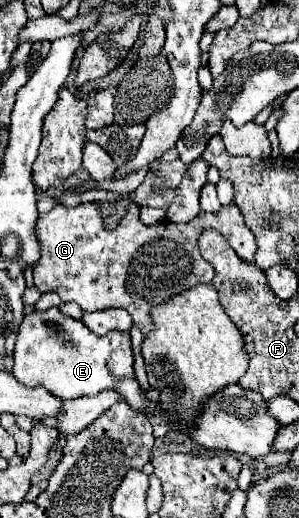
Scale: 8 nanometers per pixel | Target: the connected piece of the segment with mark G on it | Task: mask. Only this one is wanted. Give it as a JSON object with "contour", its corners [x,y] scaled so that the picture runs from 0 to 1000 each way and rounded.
{"contour":[[[281,390],[247,402],[194,394],[140,413],[120,432],[140,494],[114,510],[114,552],[140,568],[187,564],[207,583],[247,583],[288,602],[415,595],[488,649],[508,637],[495,606],[515,591],[656,548],[709,544],[716,517],[682,506],[662,479],[676,444],[709,440],[756,452],[793,492],[849,506],[856,467],[789,394],[742,398],[736,409],[716,413],[669,409],[622,432],[548,425],[515,436],[482,436],[462,409],[462,398],[435,394],[428,413],[401,421],[388,440],[348,436],[348,413],[314,390]]]}

